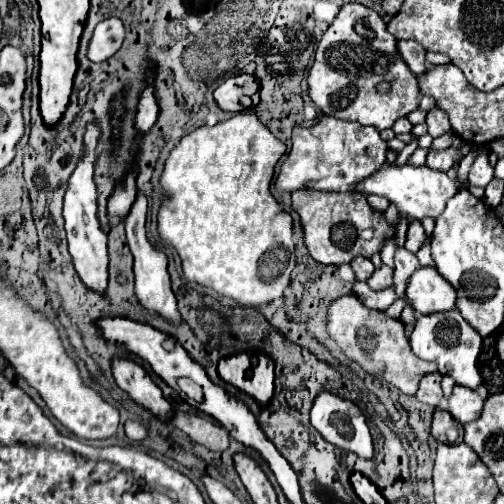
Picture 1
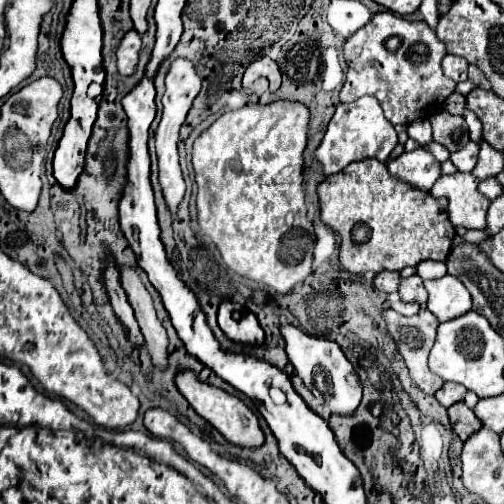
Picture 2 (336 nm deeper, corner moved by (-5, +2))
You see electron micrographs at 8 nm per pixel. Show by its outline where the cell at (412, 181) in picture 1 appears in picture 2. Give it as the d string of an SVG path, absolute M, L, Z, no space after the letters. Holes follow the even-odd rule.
M457 172L453 176L441 176L431 194L435 198L449 200L449 220L453 226L463 226L467 230L487 228L487 210L491 200L479 190L479 180L473 174Z

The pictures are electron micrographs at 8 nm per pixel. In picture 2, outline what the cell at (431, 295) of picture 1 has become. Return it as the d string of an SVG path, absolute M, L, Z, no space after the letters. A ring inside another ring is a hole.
M449 274L437 280L427 280L425 288L429 292L427 308L439 318L439 322L459 318L471 310L469 290Z

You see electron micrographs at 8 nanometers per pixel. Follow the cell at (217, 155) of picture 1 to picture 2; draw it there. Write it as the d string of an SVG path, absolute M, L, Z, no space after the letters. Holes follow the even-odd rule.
M277 100L265 106L247 104L219 116L193 144L193 170L199 186L199 228L215 242L223 262L231 270L267 284L281 294L287 294L297 282L313 272L315 232L307 218L303 192L303 152L307 146L309 118L309 108L293 100Z

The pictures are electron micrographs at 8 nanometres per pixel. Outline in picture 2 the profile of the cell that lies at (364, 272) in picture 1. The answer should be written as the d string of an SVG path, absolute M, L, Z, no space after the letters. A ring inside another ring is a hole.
M383 270L381 274L375 276L375 286L381 290L381 292L397 292L399 290L399 282L401 282L401 276L399 272L389 272L389 270Z

